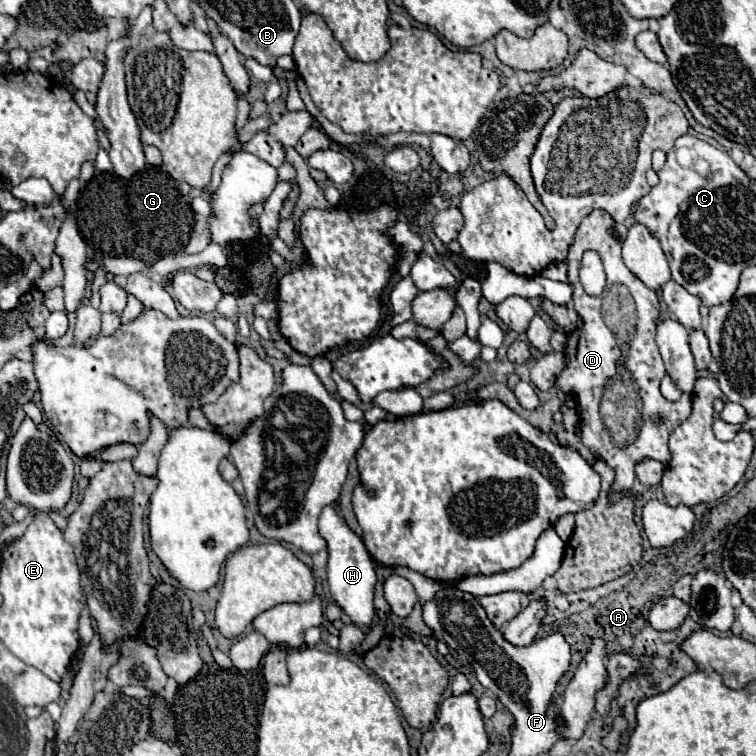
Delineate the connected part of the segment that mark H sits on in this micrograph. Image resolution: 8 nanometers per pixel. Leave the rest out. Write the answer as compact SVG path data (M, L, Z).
M325 507L319 517L319 533L327 541L329 549L329 563L327 563L327 581L329 591L335 603L349 615L349 619L365 629L375 619L375 607L373 607L373 587L375 587L375 567L373 561L363 545L363 541L347 527L343 517L339 517L337 509Z

